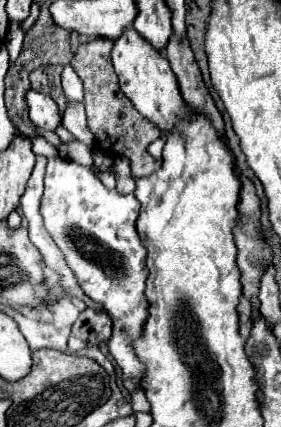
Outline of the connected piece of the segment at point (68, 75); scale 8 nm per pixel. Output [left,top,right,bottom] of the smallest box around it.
[62,64,84,102]

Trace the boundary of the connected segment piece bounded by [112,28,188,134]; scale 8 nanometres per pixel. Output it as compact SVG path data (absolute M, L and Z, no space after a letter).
M128 28L124 32L124 36L120 36L114 42L112 65L116 76L124 80L124 82L120 82L122 92L132 100L132 104L144 118L148 118L162 130L162 134L170 132L172 124L176 124L176 120L180 120L180 116L188 114L188 108L180 96L178 82L176 82L176 76L170 68L166 54L156 50L152 44L148 44L134 28Z

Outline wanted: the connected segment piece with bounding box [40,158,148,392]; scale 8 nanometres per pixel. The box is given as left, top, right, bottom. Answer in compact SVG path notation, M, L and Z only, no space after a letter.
M48 158L46 178L44 178L44 196L42 196L42 218L48 234L64 254L64 260L68 268L74 272L78 286L84 290L84 294L98 302L104 312L112 318L112 338L108 342L110 354L114 356L118 368L122 370L122 384L128 392L142 390L142 380L146 376L146 366L140 362L140 358L134 352L134 340L140 338L142 324L148 318L148 298L144 294L146 290L146 248L136 232L136 220L140 214L140 202L134 194L118 194L116 190L104 188L104 184L92 174L90 168L76 164L72 160L64 158Z

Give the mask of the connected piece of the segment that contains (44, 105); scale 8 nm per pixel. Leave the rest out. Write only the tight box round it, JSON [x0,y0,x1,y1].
[26,90,60,130]

